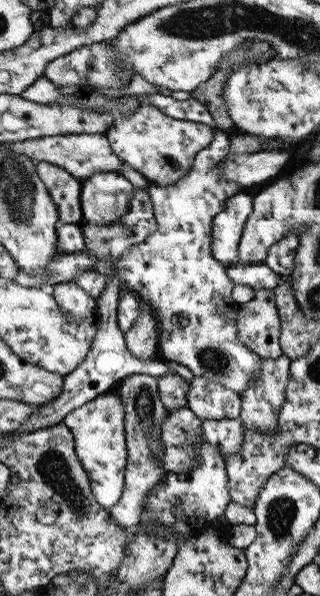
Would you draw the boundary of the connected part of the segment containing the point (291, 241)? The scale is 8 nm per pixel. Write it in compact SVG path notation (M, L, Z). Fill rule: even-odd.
M289 231L279 242L274 243L268 250L264 264L277 275L292 274L294 269L294 258L297 254L300 239Z

